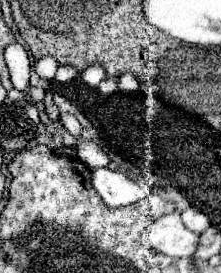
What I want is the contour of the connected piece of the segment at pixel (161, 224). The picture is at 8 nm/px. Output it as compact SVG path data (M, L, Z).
M178 213L164 215L156 219L148 229L150 245L170 257L194 257L200 233L186 229L180 223Z

